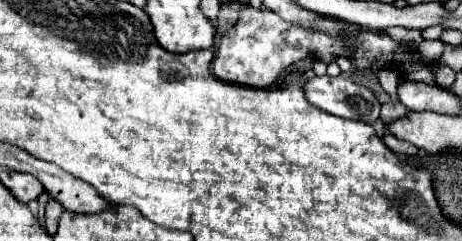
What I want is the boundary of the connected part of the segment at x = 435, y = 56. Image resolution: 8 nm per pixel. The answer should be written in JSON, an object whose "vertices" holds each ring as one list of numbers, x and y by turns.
{"vertices":[[425,40,425,42,421,42,419,46,417,46,417,50,419,50,419,54,421,56,425,56,427,60,439,60,441,58,441,54,443,54,443,44,439,42,439,40]]}

